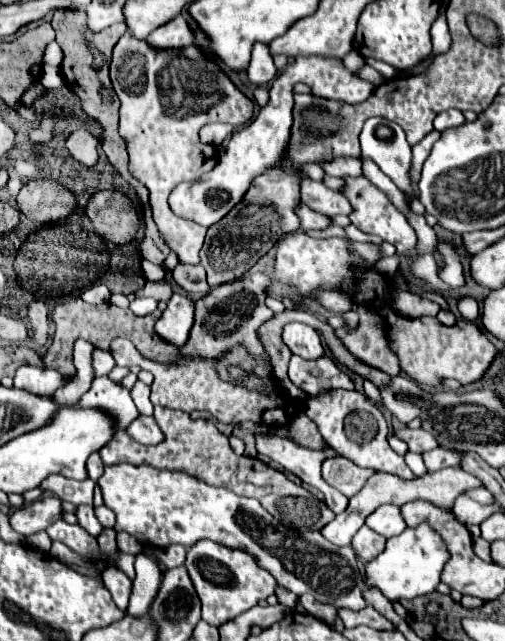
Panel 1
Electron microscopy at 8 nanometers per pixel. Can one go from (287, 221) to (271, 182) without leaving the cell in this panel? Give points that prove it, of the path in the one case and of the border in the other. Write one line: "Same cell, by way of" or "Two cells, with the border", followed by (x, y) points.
Same cell, by way of (280, 202)

